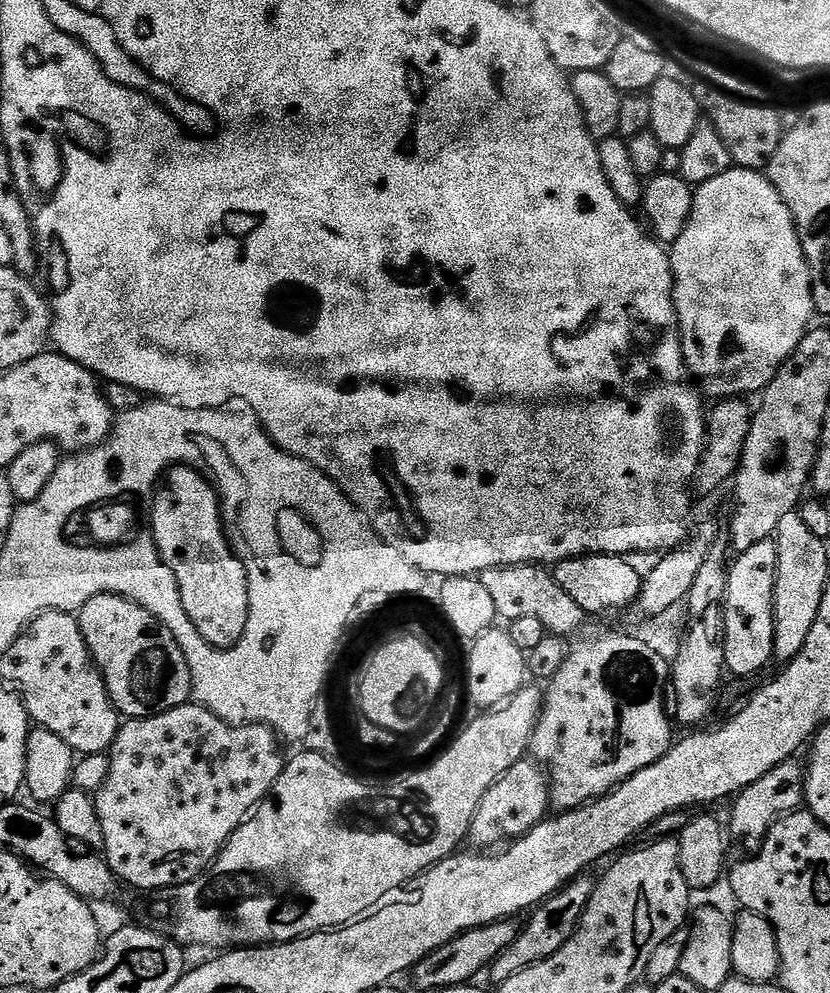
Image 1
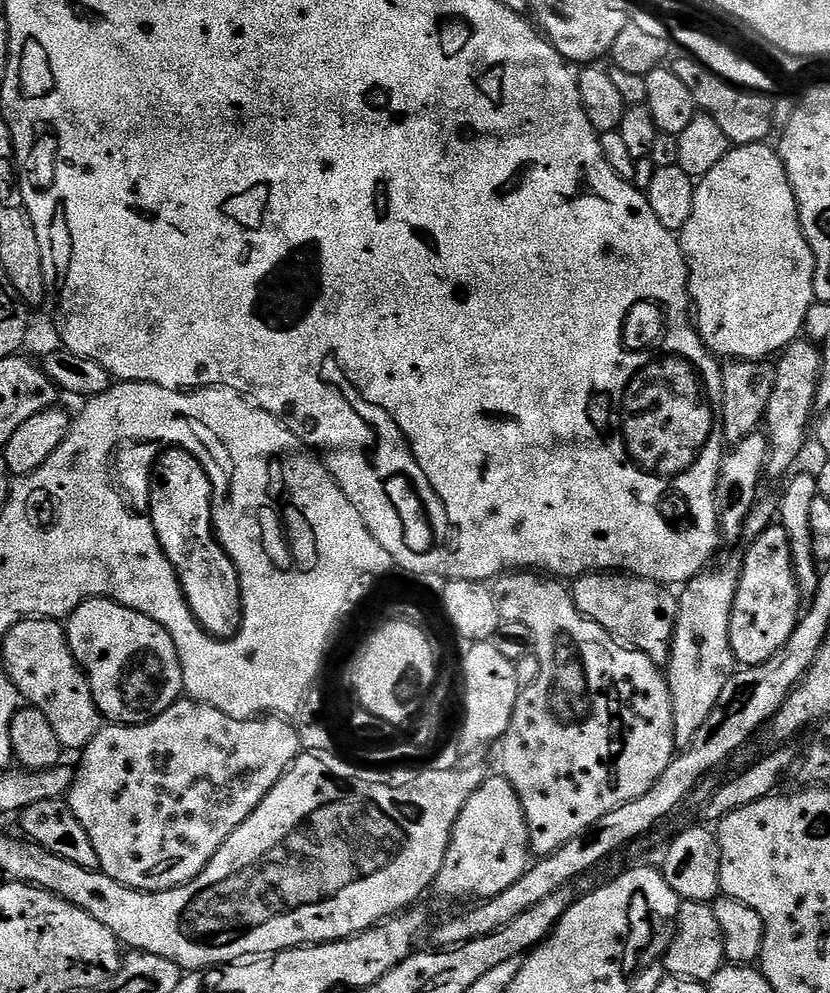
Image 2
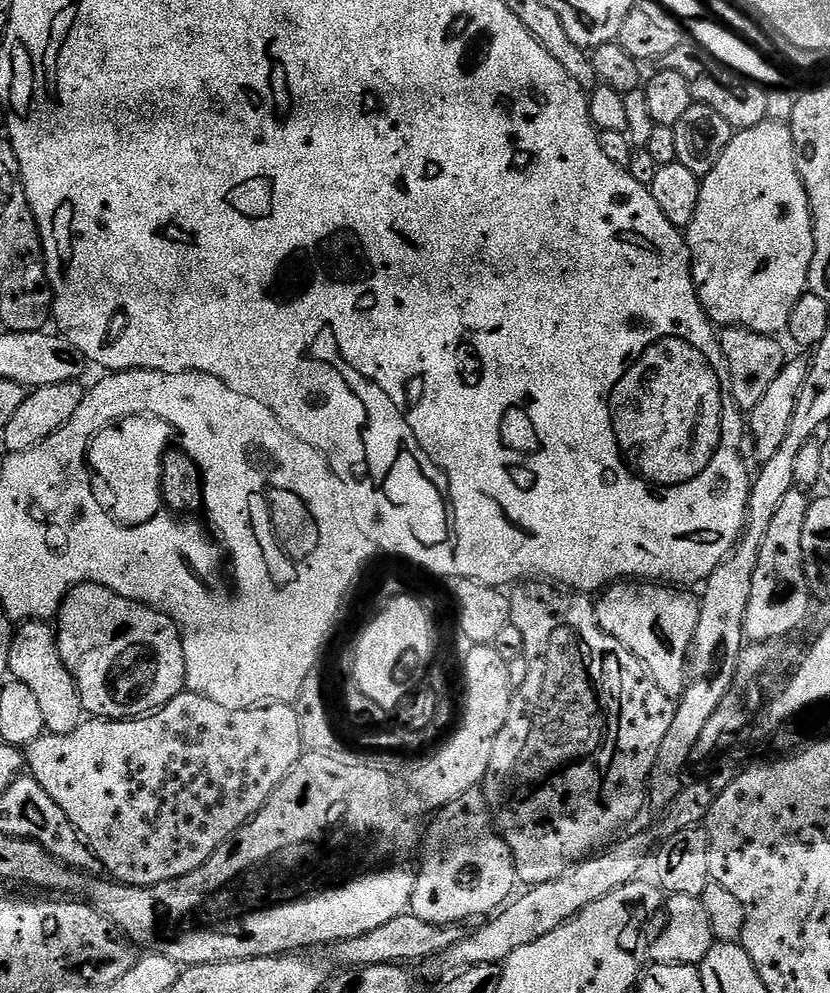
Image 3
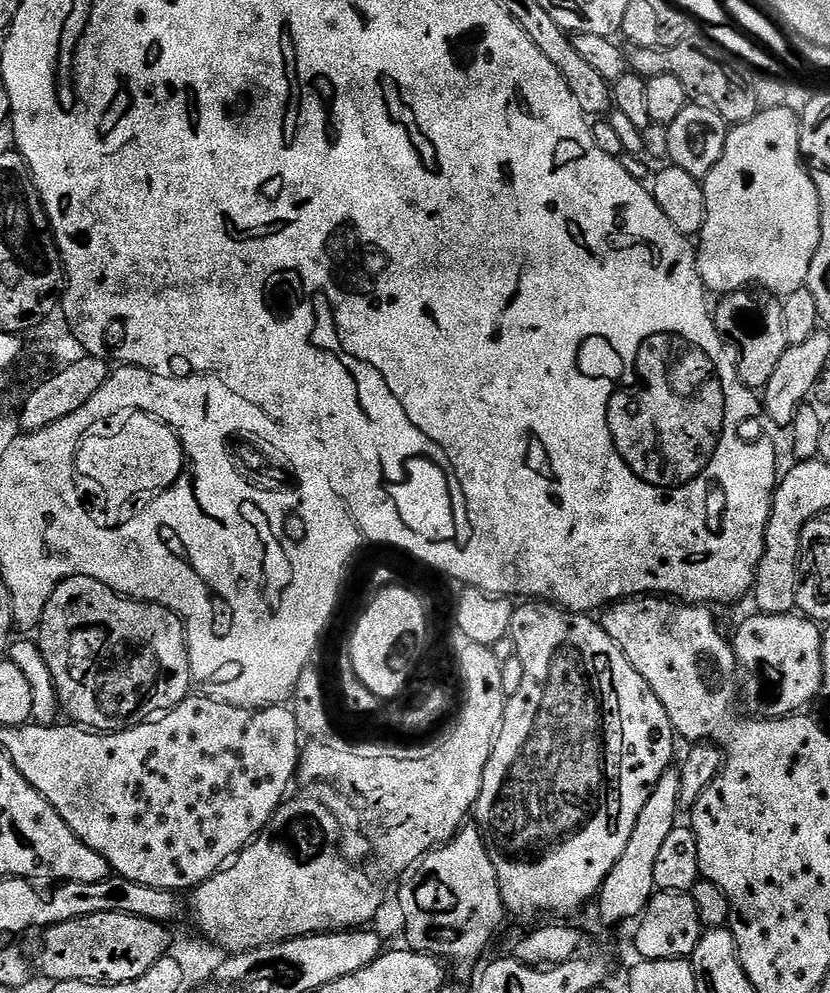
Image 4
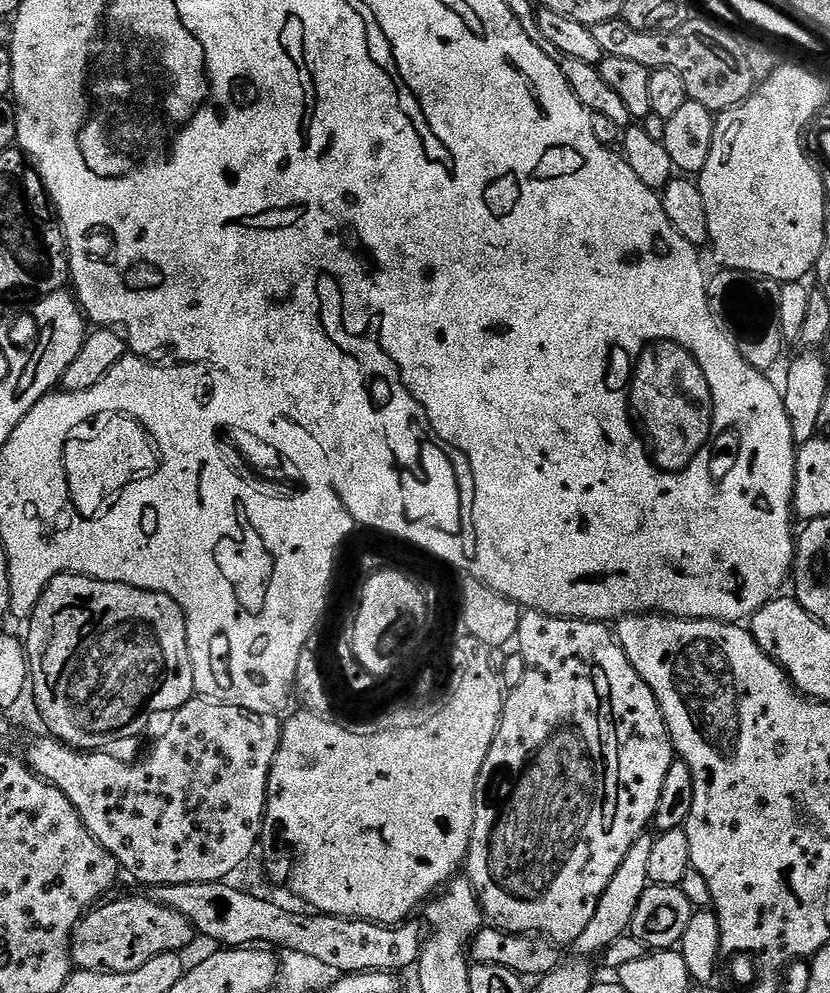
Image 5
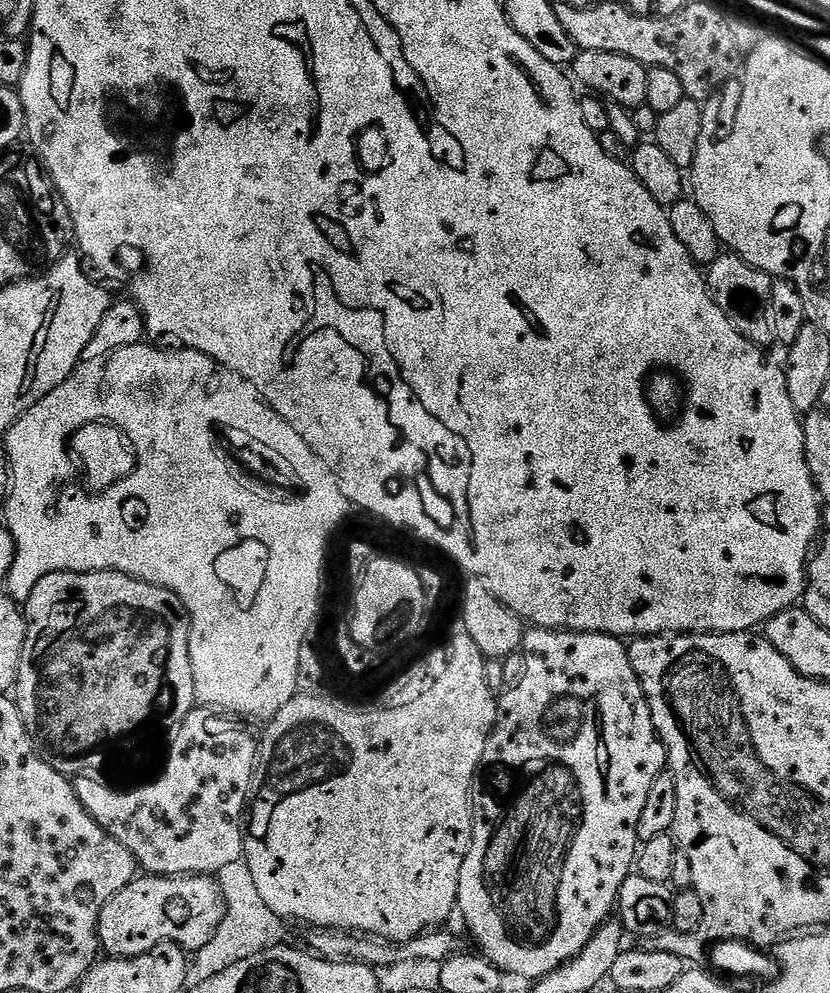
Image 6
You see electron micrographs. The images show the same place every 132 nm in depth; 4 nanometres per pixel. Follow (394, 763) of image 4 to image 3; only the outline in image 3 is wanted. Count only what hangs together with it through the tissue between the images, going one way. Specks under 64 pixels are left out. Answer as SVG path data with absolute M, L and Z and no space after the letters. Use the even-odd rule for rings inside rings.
M478 644L467 650L469 652L464 656L464 721L449 740L447 737L441 743L436 760L429 761L428 765L417 773L414 781L415 789L422 791L428 800L432 800L431 804L438 805L439 809L458 802L458 798L462 798L467 792L475 792L481 787L480 783L488 776L490 754L494 754L494 742L498 738L498 730L506 726L506 714L510 714L510 702L514 690L510 686L508 661L502 658L502 654L498 654L494 646L487 644Z

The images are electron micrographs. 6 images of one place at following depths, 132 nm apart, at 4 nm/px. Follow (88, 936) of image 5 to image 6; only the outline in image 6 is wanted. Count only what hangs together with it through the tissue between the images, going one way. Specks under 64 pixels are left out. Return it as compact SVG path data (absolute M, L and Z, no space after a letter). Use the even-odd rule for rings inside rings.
M141 875L131 880L106 906L100 915L96 930L100 935L100 947L109 957L137 956L154 950L162 942L174 942L190 953L210 942L219 924L223 922L225 902L223 892L212 876L153 876Z

